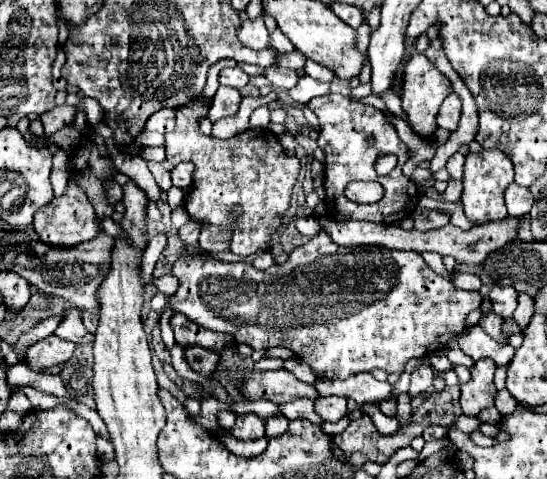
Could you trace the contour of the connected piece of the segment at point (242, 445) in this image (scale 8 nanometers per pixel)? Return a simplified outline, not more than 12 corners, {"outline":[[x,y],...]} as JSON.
{"outline":[[224,432],[220,442],[236,456],[252,458],[264,452],[266,438],[236,440]]}

